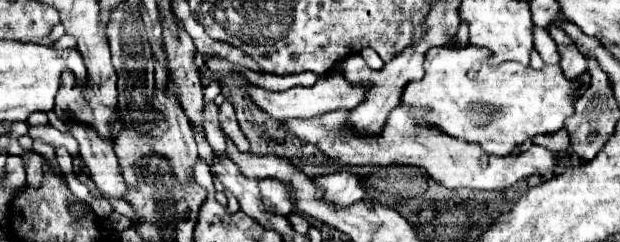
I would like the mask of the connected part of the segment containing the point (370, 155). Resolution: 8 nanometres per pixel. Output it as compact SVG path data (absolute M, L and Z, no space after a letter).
M396 106L382 130L380 138L362 138L356 136L348 126L348 110L336 110L332 114L324 114L308 120L286 120L284 126L300 136L306 142L316 144L328 158L336 160L342 166L416 166L424 168L428 176L442 184L444 188L472 188L472 190L504 190L506 184L524 180L532 174L546 174L554 166L558 166L556 152L532 144L526 152L518 156L494 156L484 154L478 144L468 144L462 140L454 140L450 136L440 134L434 126L428 126L422 120L426 110Z

